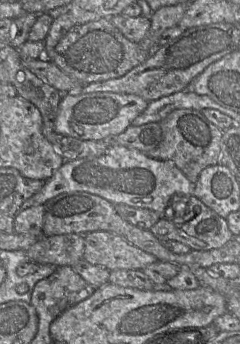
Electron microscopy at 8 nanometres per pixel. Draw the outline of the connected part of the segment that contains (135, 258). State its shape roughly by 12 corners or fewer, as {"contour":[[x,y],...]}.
{"contour":[[108,231],[84,235],[83,259],[109,271],[158,260]]}

